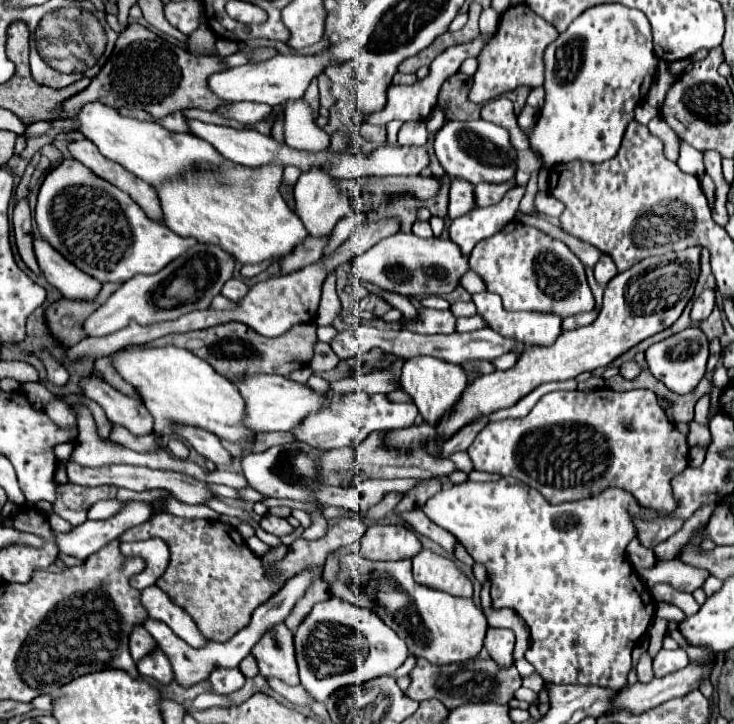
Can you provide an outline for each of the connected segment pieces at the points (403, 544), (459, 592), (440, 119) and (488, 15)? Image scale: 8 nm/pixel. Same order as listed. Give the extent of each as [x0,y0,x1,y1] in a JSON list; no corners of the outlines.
[[360,525,420,561],[412,549,472,597],[426,105,446,133],[480,7,498,39]]

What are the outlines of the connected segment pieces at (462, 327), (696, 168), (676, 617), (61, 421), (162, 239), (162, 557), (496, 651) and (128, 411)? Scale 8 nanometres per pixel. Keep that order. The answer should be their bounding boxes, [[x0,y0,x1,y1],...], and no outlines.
[[456,315,484,333],[676,143,704,177],[656,601,686,627],[46,397,76,429],[36,157,198,283],[120,539,168,591],[484,627,514,667],[80,373,154,435]]

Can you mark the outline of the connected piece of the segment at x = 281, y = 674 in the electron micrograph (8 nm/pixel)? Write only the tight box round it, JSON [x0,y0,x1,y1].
[252,623,298,685]

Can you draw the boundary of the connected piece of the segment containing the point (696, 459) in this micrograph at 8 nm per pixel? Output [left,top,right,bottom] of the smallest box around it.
[688,445,706,467]

